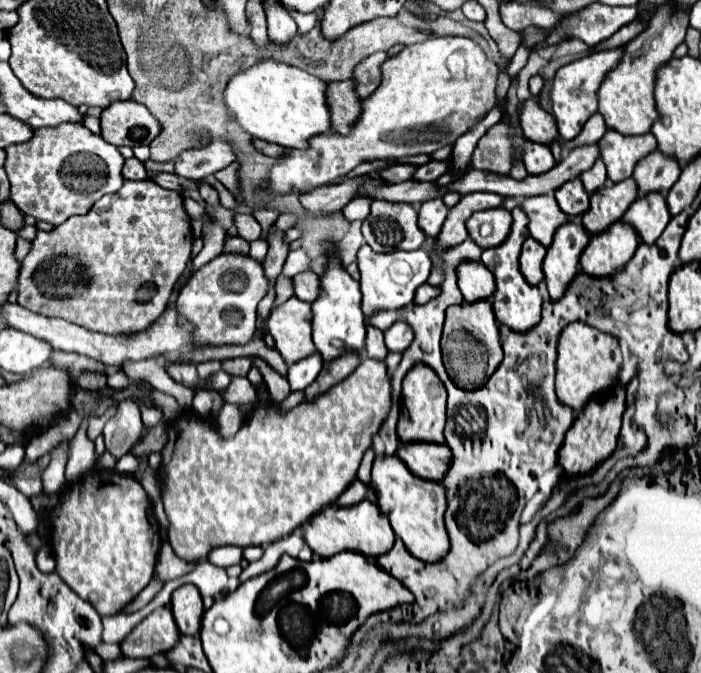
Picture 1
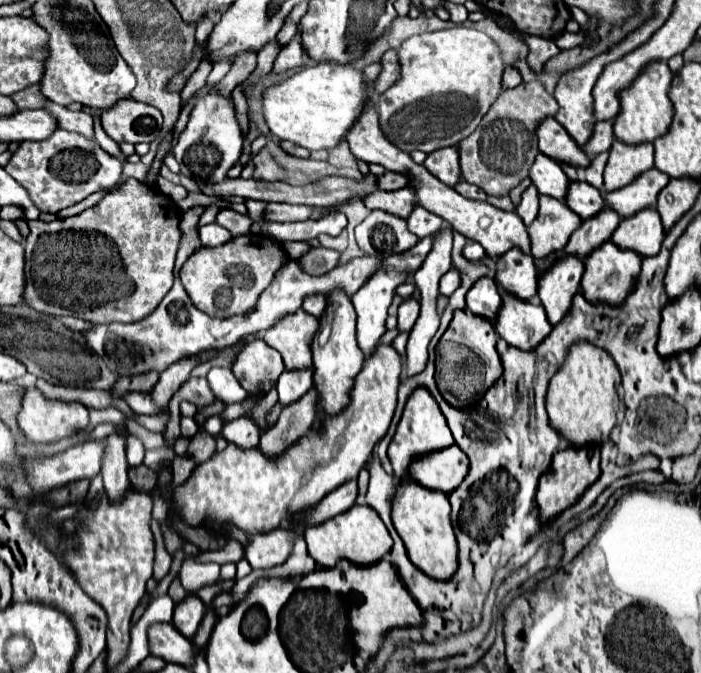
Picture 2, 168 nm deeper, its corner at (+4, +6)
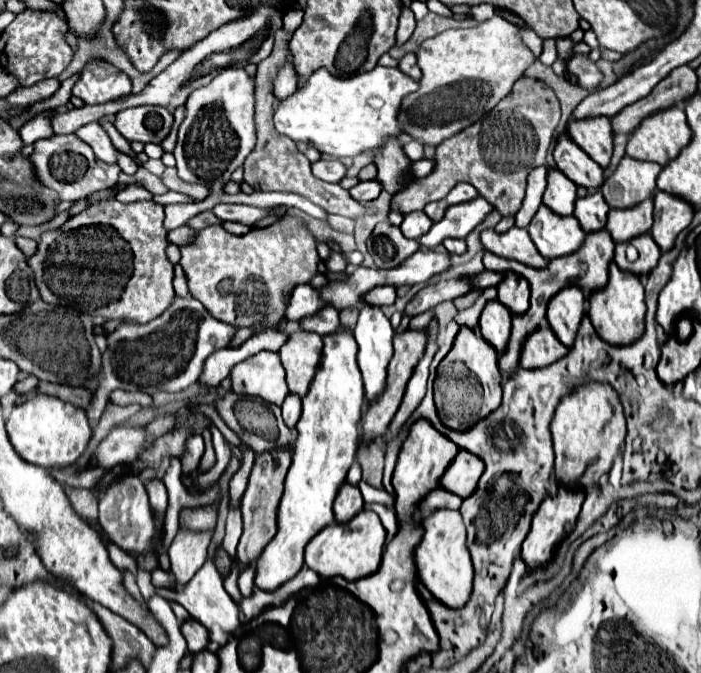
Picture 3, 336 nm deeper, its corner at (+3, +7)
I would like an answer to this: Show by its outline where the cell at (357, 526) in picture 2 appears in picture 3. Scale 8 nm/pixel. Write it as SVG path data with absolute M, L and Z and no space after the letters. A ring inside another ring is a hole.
M363 509L349 523L331 523L319 531L305 547L305 565L317 571L321 577L341 575L347 581L367 577L379 569L381 553L385 545L385 527L371 509Z

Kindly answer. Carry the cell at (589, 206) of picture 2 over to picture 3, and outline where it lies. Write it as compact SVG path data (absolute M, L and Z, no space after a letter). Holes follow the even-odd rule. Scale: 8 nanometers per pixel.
M599 191L589 193L575 201L573 215L579 219L579 223L585 231L603 229L607 223L607 213L609 213L609 205L605 203L605 199Z

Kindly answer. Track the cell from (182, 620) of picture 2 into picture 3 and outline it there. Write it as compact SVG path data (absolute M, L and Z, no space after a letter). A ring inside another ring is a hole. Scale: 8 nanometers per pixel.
M187 619L181 623L181 631L183 631L183 637L187 641L187 647L191 653L199 653L207 647L207 641L209 641L209 633L203 625L199 625L195 619Z

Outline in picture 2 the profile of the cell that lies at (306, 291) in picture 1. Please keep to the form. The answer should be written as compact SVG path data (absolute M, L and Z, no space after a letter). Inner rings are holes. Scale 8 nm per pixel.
M310 296L308 300L304 300L302 308L304 308L304 312L308 312L314 318L322 318L324 312L326 312L326 304L328 302L326 302L324 296Z

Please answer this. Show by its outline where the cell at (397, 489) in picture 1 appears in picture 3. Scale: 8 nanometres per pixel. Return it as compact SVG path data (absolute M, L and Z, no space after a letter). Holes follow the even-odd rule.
M437 509L429 517L421 519L423 537L415 547L415 567L421 583L445 605L463 607L471 593L473 565L465 545L465 525L459 511Z

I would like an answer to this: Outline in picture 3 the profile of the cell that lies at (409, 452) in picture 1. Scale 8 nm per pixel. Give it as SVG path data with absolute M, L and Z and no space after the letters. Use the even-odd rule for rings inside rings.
M461 449L459 455L455 455L453 463L449 463L449 471L445 471L441 479L441 487L465 499L475 491L481 473L483 461L477 455Z

